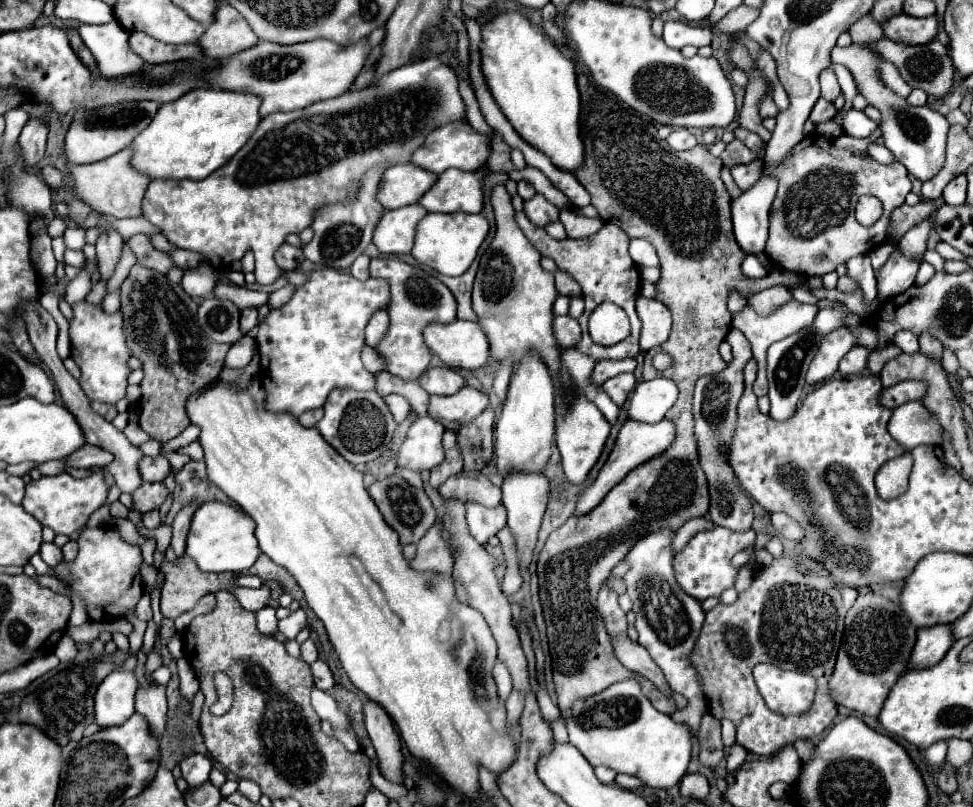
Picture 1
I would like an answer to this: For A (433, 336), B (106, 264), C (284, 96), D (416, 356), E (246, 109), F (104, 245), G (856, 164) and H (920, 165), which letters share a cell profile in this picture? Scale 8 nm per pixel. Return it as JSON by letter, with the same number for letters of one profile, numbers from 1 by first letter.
{"A":1,"B":2,"C":3,"D":4,"E":5,"F":2,"G":6,"H":7}

